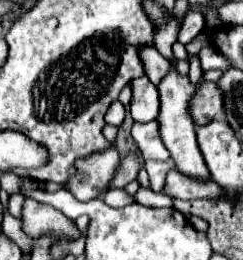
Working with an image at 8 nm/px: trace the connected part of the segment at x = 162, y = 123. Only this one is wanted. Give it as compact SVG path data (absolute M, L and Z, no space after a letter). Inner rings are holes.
M171 63L171 71L169 75L159 83L159 97L161 97L161 111L159 111L159 129L161 129L161 139L165 143L165 147L169 149L177 169L185 175L191 177L199 177L199 179L207 179L207 165L203 161L203 155L199 153L199 145L195 141L195 121L191 121L191 115L187 113L187 105L191 105L191 97L195 95L197 85L193 85L189 81L189 77L179 77L179 73L175 71L175 63Z

